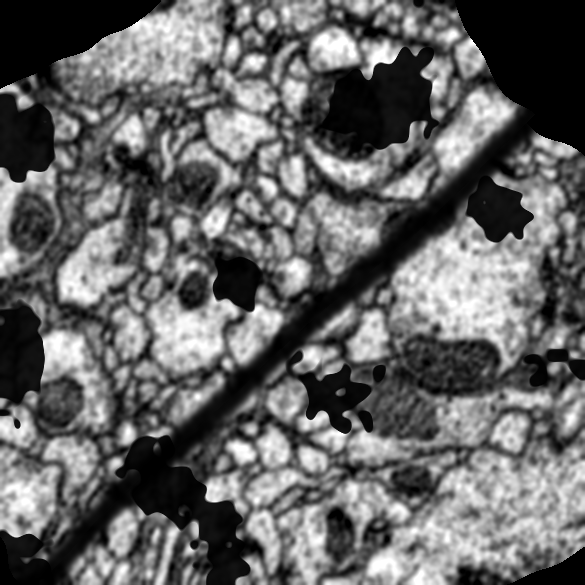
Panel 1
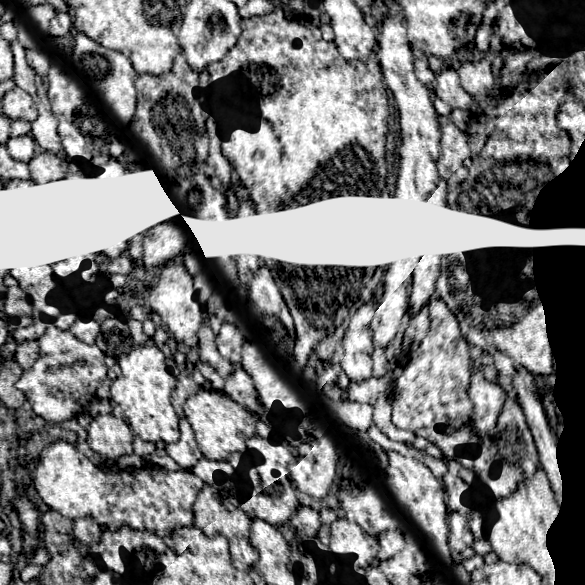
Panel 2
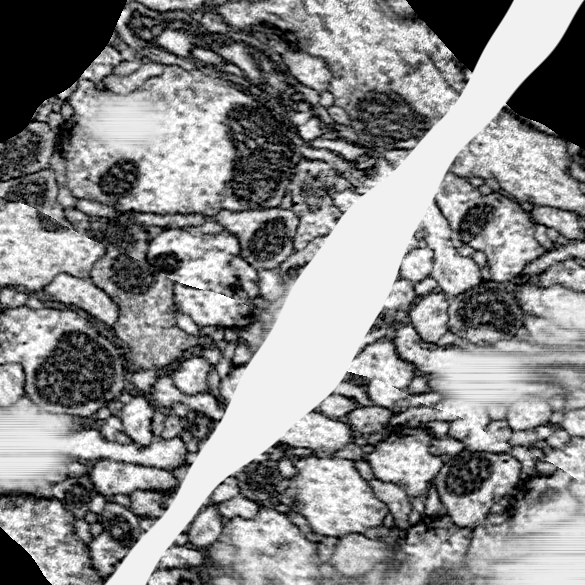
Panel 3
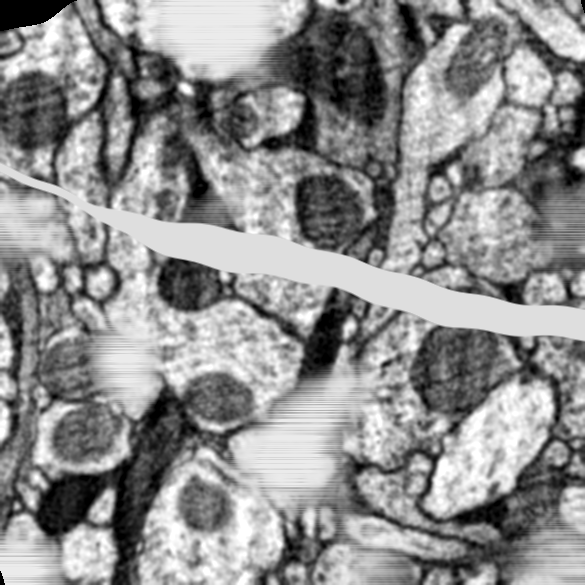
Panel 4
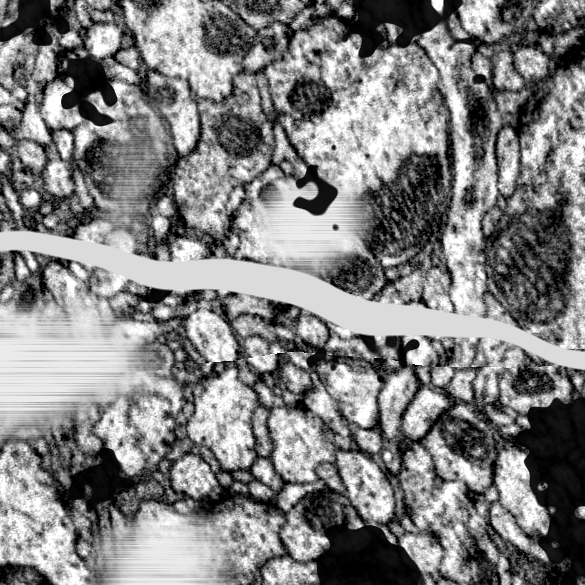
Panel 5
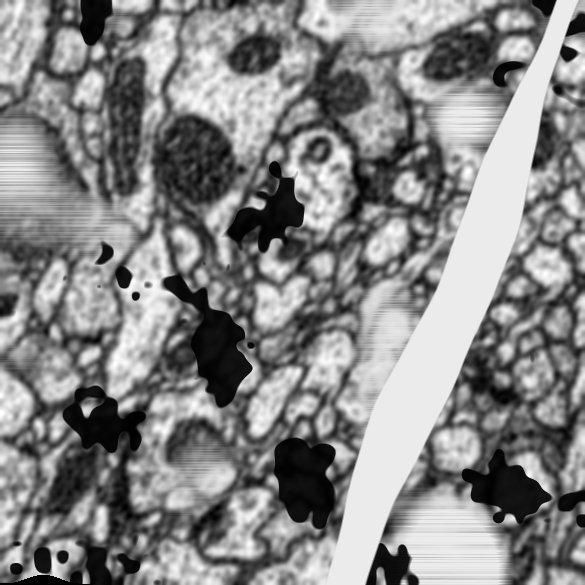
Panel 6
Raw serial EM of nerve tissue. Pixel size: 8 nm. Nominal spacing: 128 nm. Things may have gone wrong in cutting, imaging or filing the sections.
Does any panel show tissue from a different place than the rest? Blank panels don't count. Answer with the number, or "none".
4

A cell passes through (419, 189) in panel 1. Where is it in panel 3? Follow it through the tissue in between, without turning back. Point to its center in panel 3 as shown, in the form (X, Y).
(84, 293)

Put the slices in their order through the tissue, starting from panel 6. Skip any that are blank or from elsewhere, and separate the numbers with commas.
6, 2, 5, 3, 1

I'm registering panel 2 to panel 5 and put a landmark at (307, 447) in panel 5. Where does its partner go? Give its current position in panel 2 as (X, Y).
(229, 436)

